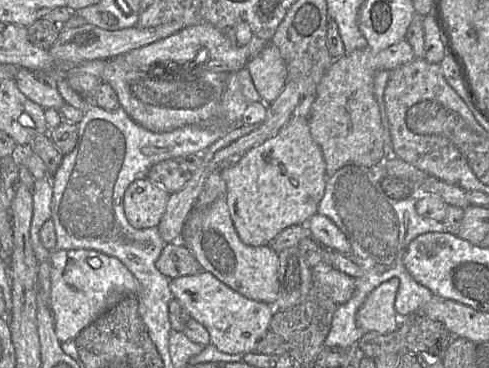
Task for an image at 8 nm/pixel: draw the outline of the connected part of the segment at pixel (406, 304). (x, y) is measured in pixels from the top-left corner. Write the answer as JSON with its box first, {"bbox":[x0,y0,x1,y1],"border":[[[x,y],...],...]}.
{"bbox":[317,163,447,349],"border":[[[378,163],[371,167],[347,165],[326,179],[324,196],[317,212],[328,217],[346,235],[351,245],[351,254],[361,269],[361,276],[354,278],[355,290],[350,300],[338,305],[324,346],[345,349],[357,346],[365,334],[357,326],[357,311],[375,288],[392,278],[399,280],[395,310],[401,318],[422,313],[423,306],[433,297],[428,288],[410,275],[404,266],[403,257],[409,243],[417,236],[429,232],[447,232],[446,227],[442,222],[424,218],[416,212],[416,203],[421,195],[417,191],[401,200],[388,197],[380,187],[380,180],[384,176],[381,163]]]}

